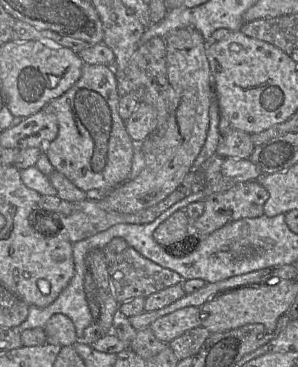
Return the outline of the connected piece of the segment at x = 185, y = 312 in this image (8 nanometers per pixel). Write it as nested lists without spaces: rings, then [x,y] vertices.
[[[185,307],[158,318],[149,328],[158,340],[169,343],[185,332],[200,327],[201,322],[199,307]]]

